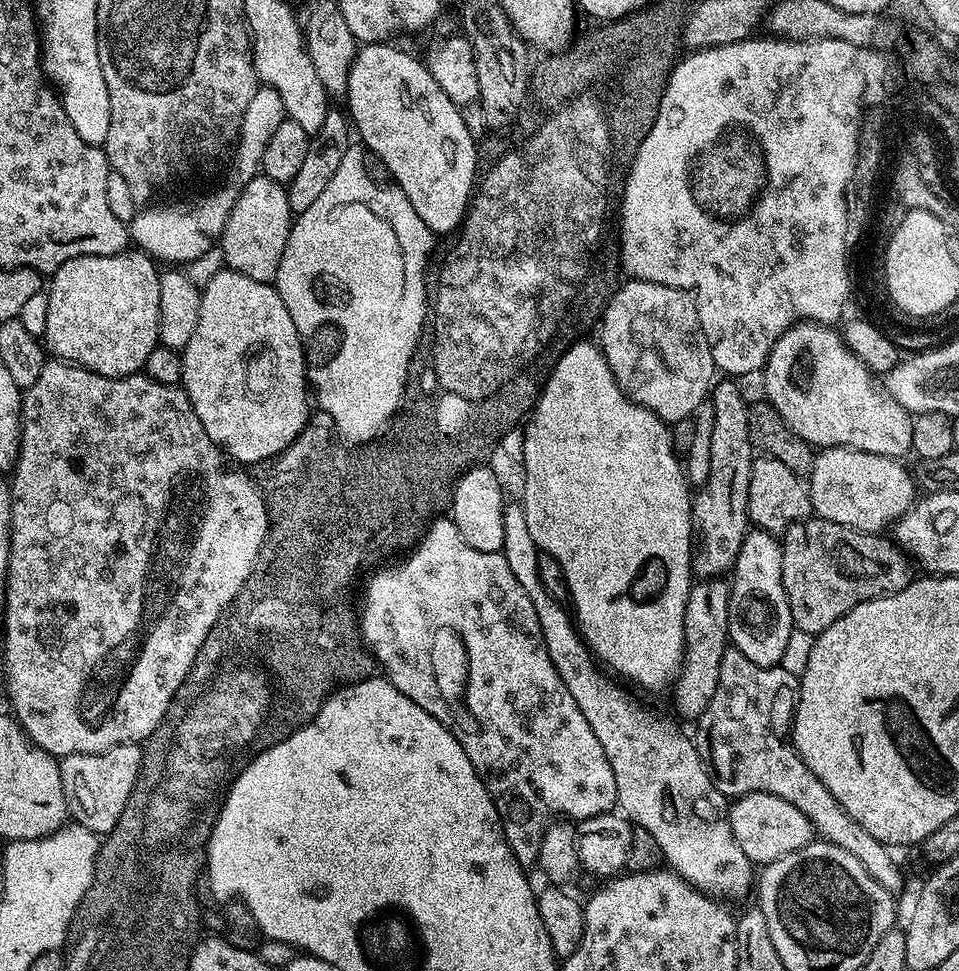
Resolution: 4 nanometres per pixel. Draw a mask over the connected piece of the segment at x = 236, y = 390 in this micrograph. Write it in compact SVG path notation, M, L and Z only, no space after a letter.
M222 270L203 284L200 301L198 327L182 350L180 384L190 398L190 406L194 406L194 414L198 414L198 422L202 422L202 430L210 434L225 457L240 466L271 461L298 438L310 415L306 349L294 326L294 318L290 318L286 302L282 302L272 284L254 282L254 278L231 270Z

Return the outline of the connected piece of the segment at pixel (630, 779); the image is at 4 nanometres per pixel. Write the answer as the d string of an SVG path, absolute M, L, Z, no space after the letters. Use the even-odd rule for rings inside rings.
M505 503L504 529L506 538L502 551L506 558L506 566L510 566L510 574L518 578L518 586L522 586L530 602L534 602L534 614L538 614L538 626L542 630L542 638L546 642L550 662L554 662L562 682L566 682L574 702L578 702L578 710L582 710L586 722L590 722L590 730L594 730L598 742L602 742L602 750L606 750L610 770L614 770L614 786L619 811L637 829L645 828L648 831L649 838L660 847L660 852L664 855L663 863L671 871L679 874L686 883L693 884L699 892L704 892L707 896L723 898L725 901L742 899L751 888L753 891L754 865L746 858L746 854L742 854L742 846L738 846L734 838L734 830L730 830L729 797L723 796L716 789L716 781L706 767L701 749L699 752L692 745L691 738L686 733L679 732L670 721L663 720L660 716L651 716L634 697L627 696L618 685L603 680L596 673L597 661L584 643L584 637L580 635L573 613L561 601L553 598L538 574L538 558L541 551L530 534L524 517L523 503Z

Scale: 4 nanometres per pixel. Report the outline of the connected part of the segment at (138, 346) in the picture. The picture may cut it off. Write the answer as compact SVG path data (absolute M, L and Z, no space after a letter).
M125 250L113 256L79 256L78 258L70 258L70 262L66 262L59 270L51 273L50 280L52 280L52 285L47 285L46 288L50 311L46 314L46 330L42 337L47 351L55 359L67 360L70 364L77 364L86 370L97 372L103 376L137 375L143 369L146 358L150 358L150 350L154 350L160 344L160 335L158 334L158 318L160 317L158 282L160 281L160 272L157 261L143 250Z

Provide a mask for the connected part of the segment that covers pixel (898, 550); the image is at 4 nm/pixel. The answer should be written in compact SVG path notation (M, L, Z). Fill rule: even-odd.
M809 518L798 524L791 524L782 533L782 582L786 598L790 602L793 625L813 634L825 632L831 624L838 622L838 618L845 616L863 600L889 596L901 592L907 584L911 584L914 579L913 561L895 539L888 537L887 540L886 537L887 535L874 532L859 532L836 524L833 520L819 518Z

